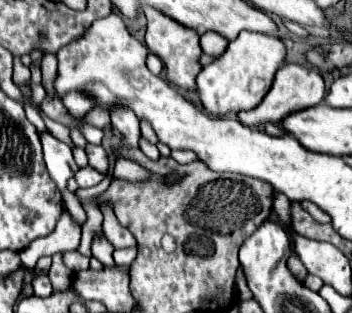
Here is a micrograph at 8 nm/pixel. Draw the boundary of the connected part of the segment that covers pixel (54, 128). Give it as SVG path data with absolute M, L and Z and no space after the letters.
M30 100L30 102L32 102L32 104L34 104L36 108L38 108L38 112L42 114L42 120L44 121L47 130L54 137L68 144L71 148L75 148L75 146L72 144L70 140L70 136L69 136L70 130L68 130L68 128L66 128L65 126L62 126L60 123L57 123L52 119L50 119L49 117L47 117L46 114L44 114L42 110L40 110L40 106L38 106L38 104L34 102L34 100Z

